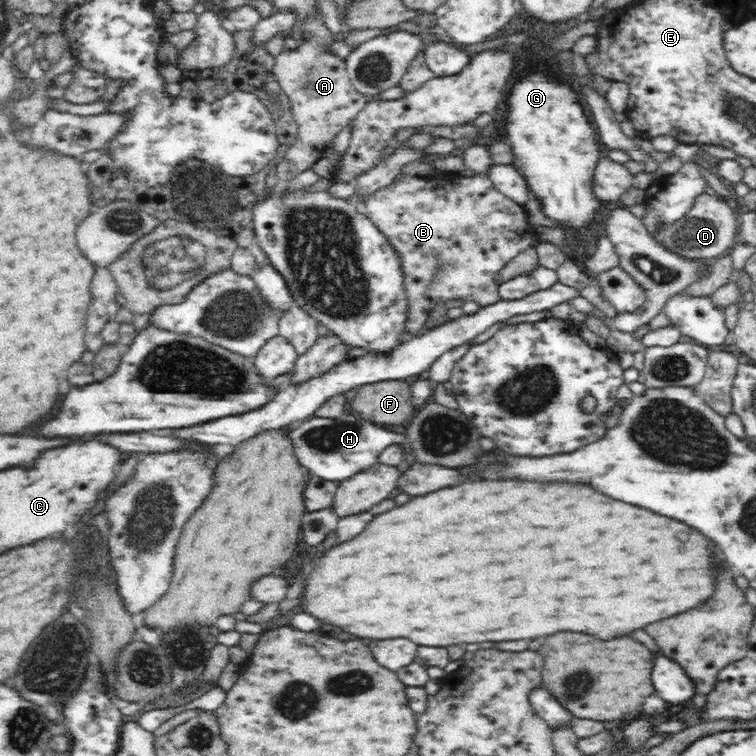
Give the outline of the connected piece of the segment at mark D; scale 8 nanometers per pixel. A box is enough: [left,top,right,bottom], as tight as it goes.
[662,194,739,260]

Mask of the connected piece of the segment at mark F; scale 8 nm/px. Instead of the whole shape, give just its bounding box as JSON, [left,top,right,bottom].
[350,381,414,426]

